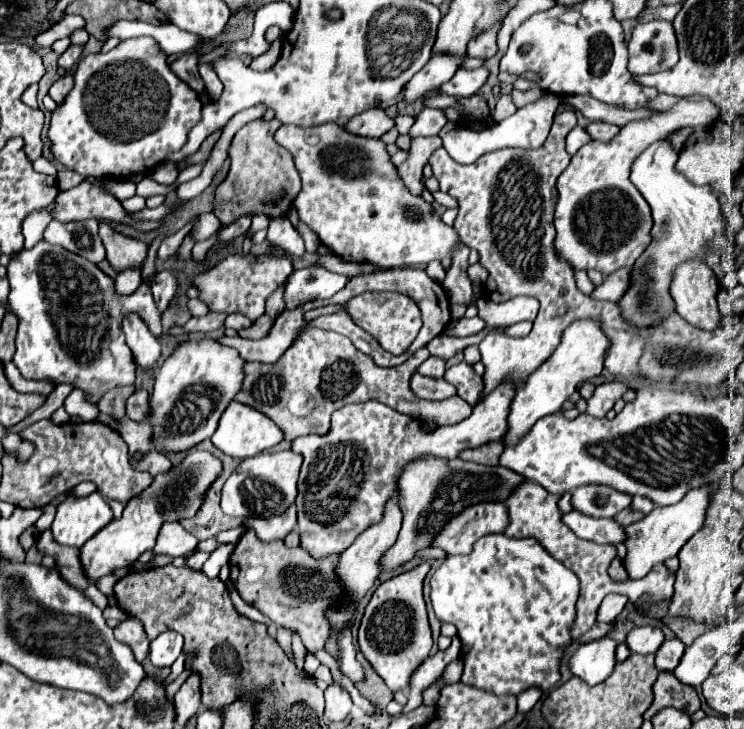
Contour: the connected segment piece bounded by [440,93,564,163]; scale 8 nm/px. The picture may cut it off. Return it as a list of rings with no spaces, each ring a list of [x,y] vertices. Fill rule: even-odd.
[[[546,93],[538,101],[524,105],[522,109],[518,109],[508,119],[504,119],[504,121],[496,123],[494,127],[488,127],[488,129],[484,129],[480,133],[470,131],[468,127],[462,127],[458,123],[446,123],[446,127],[440,131],[440,137],[444,141],[444,149],[448,151],[448,155],[456,163],[474,163],[484,153],[504,149],[504,147],[520,147],[520,149],[540,147],[546,141],[546,137],[550,133],[550,127],[552,127],[554,113],[562,103],[564,103],[564,97],[552,97],[552,93]]]

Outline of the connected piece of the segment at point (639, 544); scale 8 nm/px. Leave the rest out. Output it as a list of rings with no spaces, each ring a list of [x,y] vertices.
[[[712,483],[712,485],[704,485],[700,489],[692,489],[682,497],[680,503],[676,503],[672,507],[654,507],[648,515],[644,515],[644,519],[626,527],[628,555],[624,561],[624,569],[628,571],[630,579],[642,579],[644,575],[648,575],[648,571],[656,563],[664,563],[666,559],[678,555],[682,545],[702,527],[704,515],[708,509],[708,501],[718,487],[720,487],[720,483]]]

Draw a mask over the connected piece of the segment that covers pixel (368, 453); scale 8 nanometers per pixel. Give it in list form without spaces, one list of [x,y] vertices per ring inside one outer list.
[[[506,377],[492,393],[484,395],[468,419],[450,427],[438,427],[432,433],[422,433],[422,421],[400,415],[384,403],[352,403],[334,411],[326,435],[294,439],[292,451],[304,457],[296,497],[300,547],[308,549],[312,557],[326,557],[348,549],[356,535],[380,521],[384,503],[396,489],[402,467],[408,461],[420,455],[454,459],[462,449],[500,439],[508,431],[508,413],[514,393],[516,383]]]

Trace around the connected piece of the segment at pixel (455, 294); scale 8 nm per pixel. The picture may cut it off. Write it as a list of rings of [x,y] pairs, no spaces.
[[[462,243],[456,245],[456,249],[452,251],[452,269],[446,271],[446,279],[442,283],[450,303],[468,305],[470,299],[472,299],[472,283],[466,275],[468,253],[470,253],[470,249]]]

